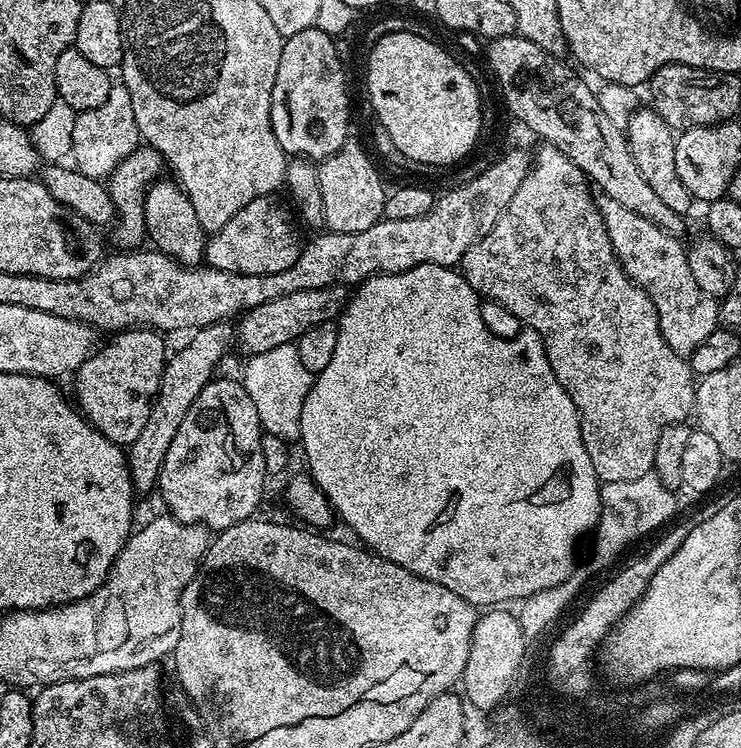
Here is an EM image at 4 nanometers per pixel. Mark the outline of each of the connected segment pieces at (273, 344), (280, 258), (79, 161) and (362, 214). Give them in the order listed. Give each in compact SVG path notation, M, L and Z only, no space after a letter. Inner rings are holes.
M333 284L331 288L318 290L298 290L294 294L286 294L282 298L274 298L262 306L254 306L243 313L238 324L238 348L244 354L257 356L266 350L274 350L283 344L295 344L310 326L333 323L344 311L350 299L350 292L345 285Z
M259 196L238 210L238 214L234 214L221 230L211 233L205 241L205 263L230 273L272 274L289 269L297 261L303 243L294 224L293 213L275 200Z
M123 82L113 83L109 97L102 106L79 113L74 122L73 144L70 155L76 171L86 178L103 181L141 143L138 122L134 122L134 106L130 102L130 90Z
M345 142L334 155L319 161L318 164L318 186L322 190L322 210L324 211L323 227L330 232L358 234L358 230L370 230L370 226L377 224L384 214L386 187L384 188L384 180L376 169L377 161L373 159L370 152L368 157L368 152L362 145L352 143Z

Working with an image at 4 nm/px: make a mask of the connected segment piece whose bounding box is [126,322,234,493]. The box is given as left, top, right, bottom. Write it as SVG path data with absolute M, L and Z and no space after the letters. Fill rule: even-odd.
M231 323L211 324L205 328L197 328L191 333L192 341L184 344L176 353L167 357L160 383L160 393L152 402L150 418L146 418L146 426L142 426L142 434L133 444L127 445L128 469L132 479L132 487L137 493L148 492L160 483L162 462L166 458L166 450L170 450L170 442L174 442L174 434L178 434L178 426L182 426L182 418L194 406L194 398L202 394L202 390L213 379L216 363L234 344L234 328Z

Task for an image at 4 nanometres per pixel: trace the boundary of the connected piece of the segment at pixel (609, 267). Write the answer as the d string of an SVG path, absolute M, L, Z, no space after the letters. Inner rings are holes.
M541 143L539 147L536 156L534 152L531 157L530 167L528 173L524 175L524 181L518 186L516 192L507 197L508 205L505 206L504 213L497 220L495 217L494 223L489 227L486 235L475 240L470 246L470 250L466 250L458 268L466 278L466 282L470 282L472 289L479 292L485 301L497 300L510 315L517 316L524 323L521 325L525 329L540 335L548 361L558 382L566 390L566 394L570 394L570 398L578 410L582 442L586 446L586 454L590 454L590 462L594 462L594 470L600 481L603 483L630 482L631 479L642 478L653 471L654 449L658 447L658 438L662 438L662 430L666 430L666 426L671 424L685 423L693 415L696 407L697 381L694 379L689 361L683 356L674 354L674 350L670 350L660 329L658 310L652 299L624 273L624 267L620 265L620 260L614 254L608 231L604 225L605 213L600 212L599 206L592 201L592 196L588 193L589 185L585 183L584 173L580 172L578 166L574 166L574 162L570 162L570 158L566 158L566 154L562 154L562 150L558 150L553 144Z

